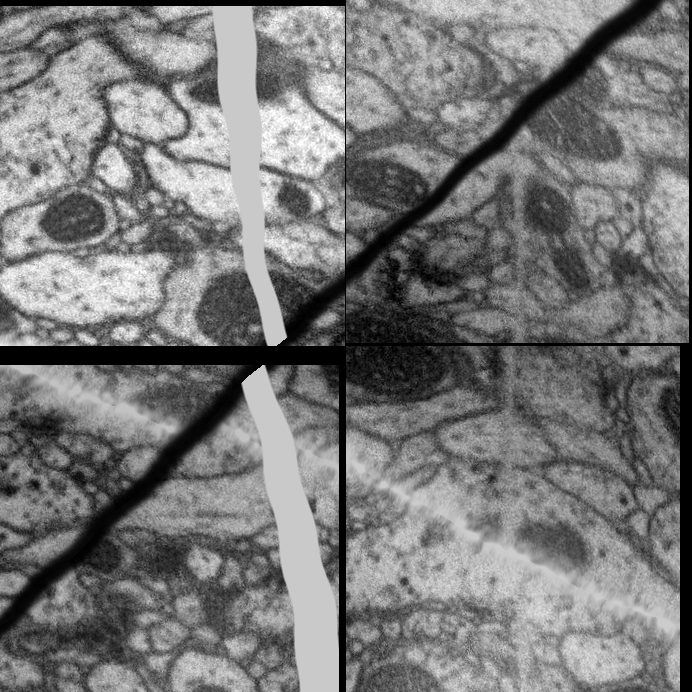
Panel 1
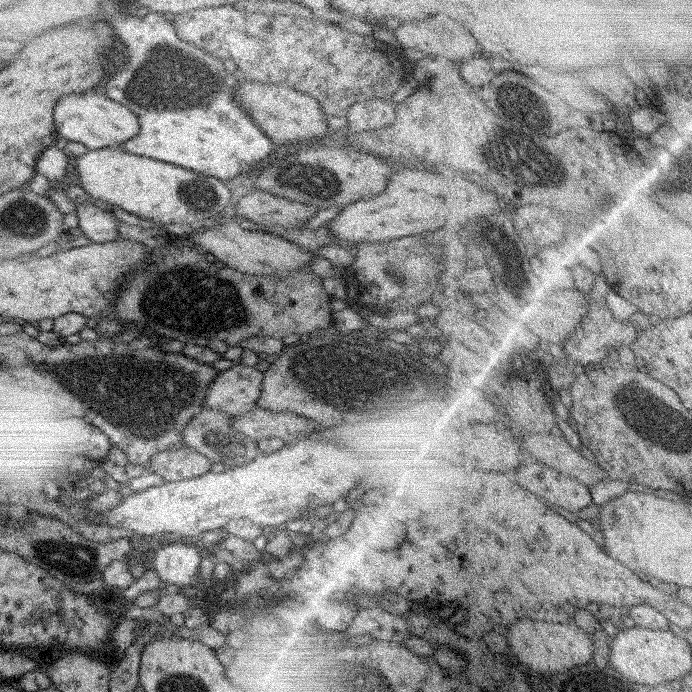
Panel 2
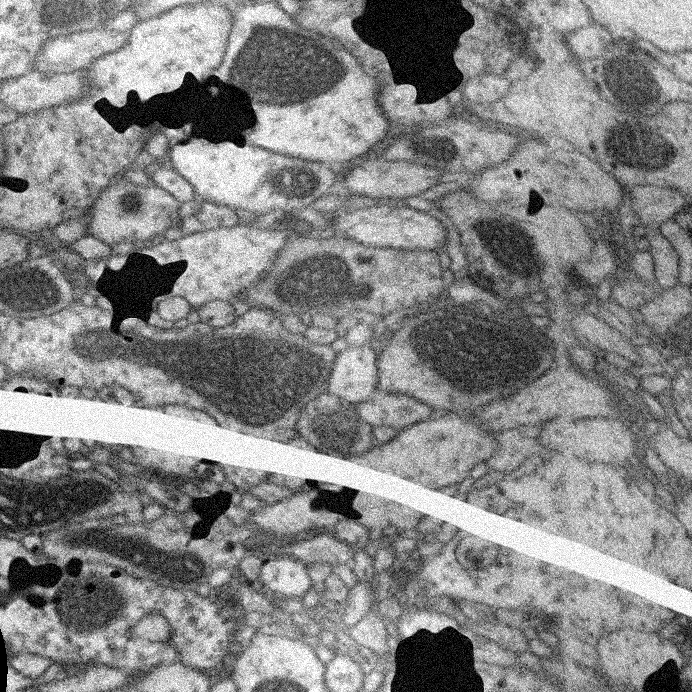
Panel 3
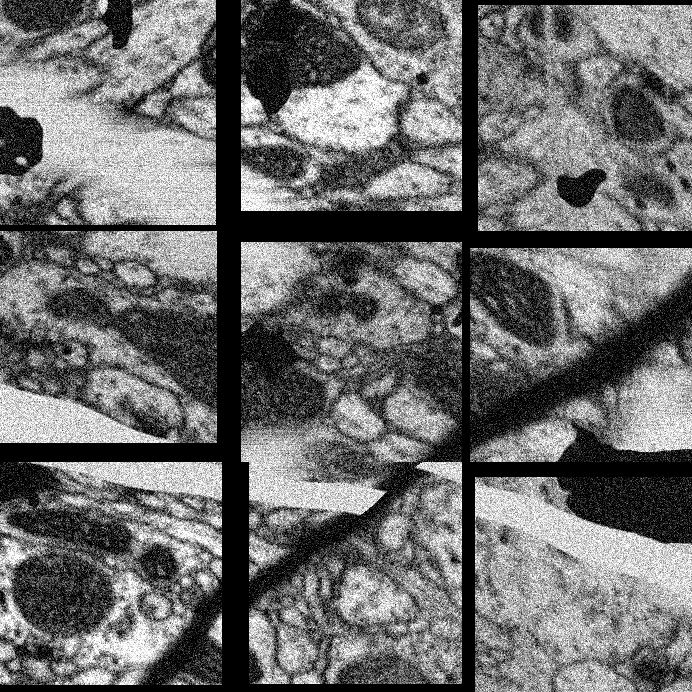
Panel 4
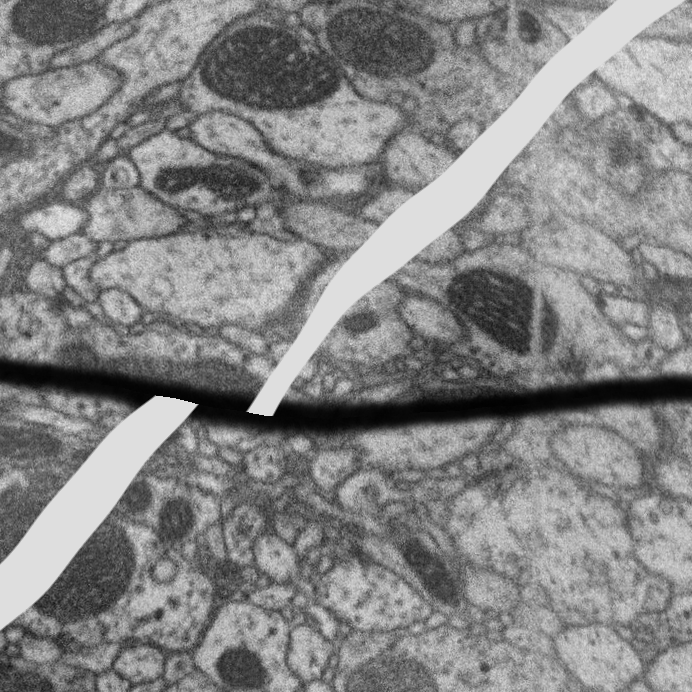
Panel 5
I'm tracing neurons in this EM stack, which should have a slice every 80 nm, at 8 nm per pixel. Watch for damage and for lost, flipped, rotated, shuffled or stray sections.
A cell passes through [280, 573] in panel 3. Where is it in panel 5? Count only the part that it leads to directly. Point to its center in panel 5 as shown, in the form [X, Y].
[278, 561]

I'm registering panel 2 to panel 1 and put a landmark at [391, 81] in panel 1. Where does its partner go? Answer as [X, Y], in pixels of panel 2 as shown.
[298, 85]

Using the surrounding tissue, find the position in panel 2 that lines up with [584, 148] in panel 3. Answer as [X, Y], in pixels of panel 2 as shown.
[480, 173]

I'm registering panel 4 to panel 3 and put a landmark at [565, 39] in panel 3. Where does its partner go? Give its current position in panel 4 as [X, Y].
[566, 70]

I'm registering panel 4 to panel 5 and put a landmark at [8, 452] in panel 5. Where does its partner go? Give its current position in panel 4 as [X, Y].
[21, 525]

